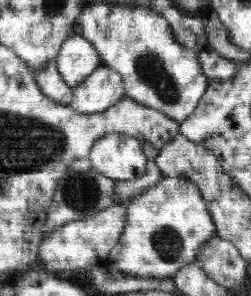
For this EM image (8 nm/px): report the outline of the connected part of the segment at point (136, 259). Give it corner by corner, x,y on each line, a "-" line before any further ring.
163,177
157,185
135,196
127,206
124,233
116,247
109,252
106,264
114,271
124,272
136,278
173,278
181,269
197,262
196,254
213,236
217,237
216,226
196,183
183,177

